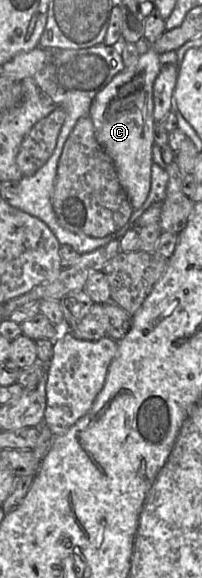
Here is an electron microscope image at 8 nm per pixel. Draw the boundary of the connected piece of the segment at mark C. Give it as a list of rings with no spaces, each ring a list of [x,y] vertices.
[[[143,39],[136,42],[140,56],[138,62],[125,68],[97,93],[90,107],[90,117],[93,121],[97,141],[114,161],[121,186],[125,190],[134,210],[139,209],[146,201],[151,188],[151,167],[154,163],[152,149],[154,145],[154,129],[156,121],[153,117],[153,86],[160,73],[162,65],[159,55],[150,48]]]

